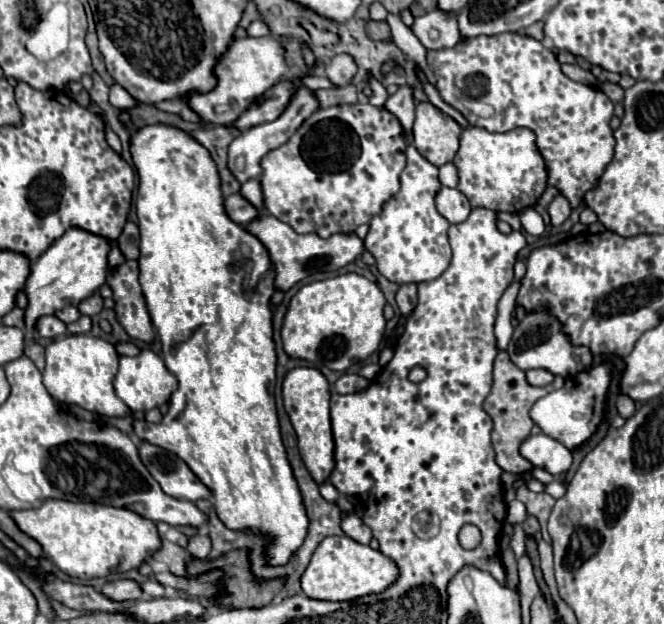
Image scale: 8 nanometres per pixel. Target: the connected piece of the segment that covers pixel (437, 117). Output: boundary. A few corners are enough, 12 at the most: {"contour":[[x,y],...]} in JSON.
{"contour":[[431,102],[415,110],[413,144],[433,166],[451,162],[463,128]]}

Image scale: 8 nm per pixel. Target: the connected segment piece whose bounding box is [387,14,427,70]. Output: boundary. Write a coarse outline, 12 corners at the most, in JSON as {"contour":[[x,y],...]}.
{"contour":[[393,14],[387,16],[393,42],[425,70],[427,50]]}

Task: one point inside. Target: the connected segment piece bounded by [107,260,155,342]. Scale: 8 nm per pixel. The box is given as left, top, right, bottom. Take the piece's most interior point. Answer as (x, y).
(130, 306)

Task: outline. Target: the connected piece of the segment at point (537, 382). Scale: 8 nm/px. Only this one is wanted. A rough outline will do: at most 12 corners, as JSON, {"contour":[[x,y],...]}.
{"contour":[[543,368],[527,372],[527,382],[533,386],[547,386],[553,374]]}

